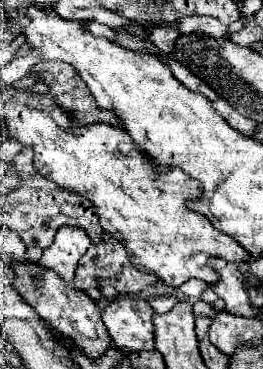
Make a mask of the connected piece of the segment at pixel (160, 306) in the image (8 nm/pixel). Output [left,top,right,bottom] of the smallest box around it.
[149,297,177,314]

